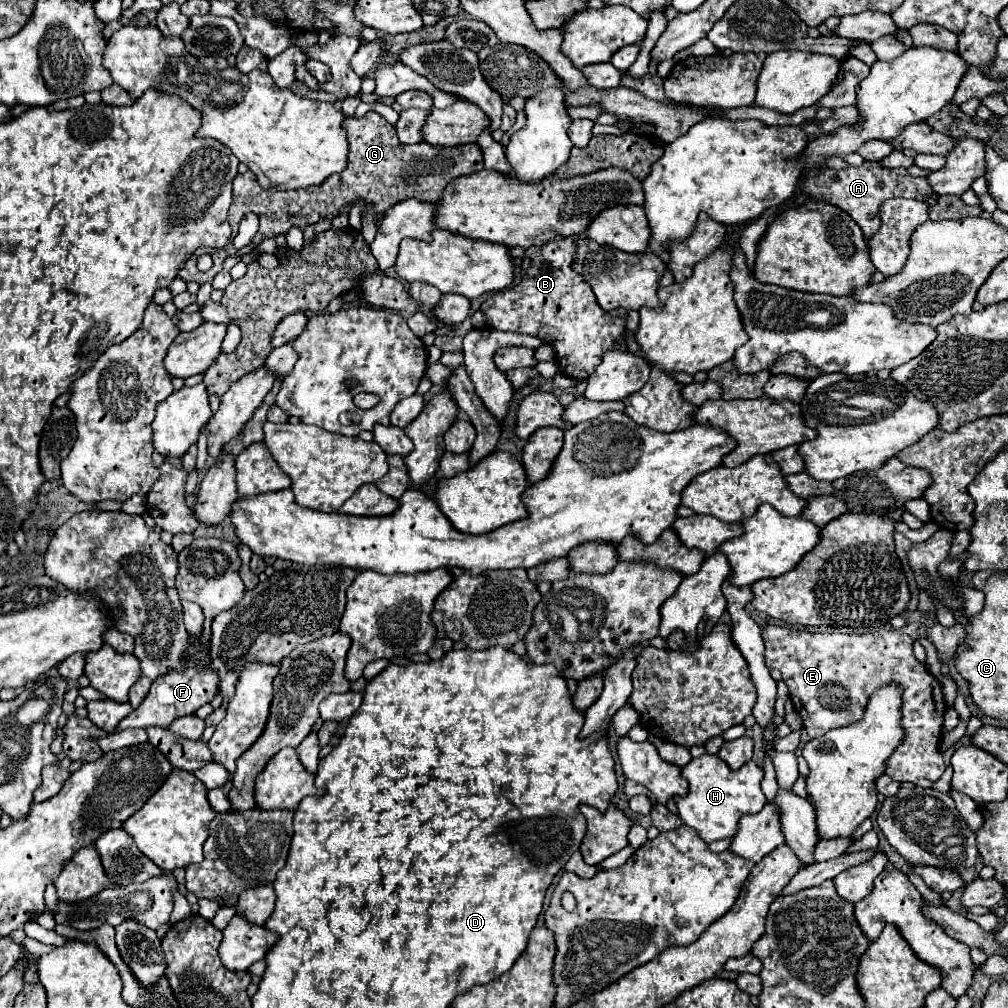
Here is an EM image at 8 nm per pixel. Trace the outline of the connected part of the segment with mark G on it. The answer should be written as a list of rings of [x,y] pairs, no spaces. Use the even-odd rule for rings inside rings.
[[[366,113],[364,117],[348,117],[344,119],[344,131],[348,135],[350,153],[348,153],[348,167],[326,179],[322,185],[308,187],[308,189],[296,189],[296,191],[274,191],[264,189],[256,183],[256,175],[252,171],[246,171],[244,175],[236,175],[234,179],[234,191],[232,191],[232,205],[228,211],[228,223],[232,227],[232,233],[238,233],[238,223],[246,213],[256,213],[260,219],[260,229],[254,237],[254,241],[244,247],[242,251],[234,249],[234,245],[226,245],[220,249],[208,249],[206,253],[214,259],[214,267],[206,273],[200,273],[196,269],[196,259],[202,255],[198,249],[186,265],[178,271],[178,277],[182,281],[196,281],[212,283],[212,279],[222,271],[222,263],[230,255],[242,255],[254,249],[264,239],[274,239],[276,235],[286,235],[290,227],[304,229],[306,225],[314,225],[320,219],[334,219],[342,213],[346,205],[354,205],[358,201],[364,201],[362,213],[372,209],[374,213],[374,225],[380,225],[380,219],[384,213],[394,207],[394,203],[400,203],[404,199],[416,197],[420,201],[438,201],[444,193],[444,187],[462,175],[472,175],[482,171],[482,151],[478,145],[460,145],[460,147],[432,147],[428,143],[416,143],[416,145],[404,145],[398,141],[396,127],[390,125],[380,113]]]

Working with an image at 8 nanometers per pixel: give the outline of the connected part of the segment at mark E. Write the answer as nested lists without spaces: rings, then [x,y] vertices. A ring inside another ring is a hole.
[[[764,627],[764,663],[778,669],[788,685],[794,709],[802,717],[810,739],[830,729],[850,725],[862,719],[868,697],[888,681],[902,685],[902,725],[906,737],[888,759],[886,775],[898,783],[910,781],[920,787],[932,787],[944,773],[946,763],[938,743],[942,737],[942,717],[946,711],[942,687],[912,653],[912,637],[902,631],[876,631],[868,635],[846,633],[810,633],[788,627]]]

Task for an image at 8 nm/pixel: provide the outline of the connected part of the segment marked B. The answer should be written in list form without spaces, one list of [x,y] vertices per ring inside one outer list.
[[[562,237],[552,239],[544,247],[530,247],[522,263],[522,281],[516,287],[492,293],[480,311],[486,313],[494,329],[530,333],[544,339],[554,347],[560,371],[582,381],[592,375],[606,351],[626,349],[624,329],[628,311],[602,311],[590,287],[572,271],[574,253],[574,239]]]

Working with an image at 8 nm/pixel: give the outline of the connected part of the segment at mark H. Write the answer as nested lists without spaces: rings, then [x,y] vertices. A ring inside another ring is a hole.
[[[706,753],[698,759],[692,759],[682,769],[682,777],[688,781],[688,795],[674,799],[680,819],[684,821],[684,825],[696,829],[706,843],[736,835],[740,817],[748,813],[758,813],[766,805],[766,797],[760,789],[764,769],[758,767],[754,761],[748,761],[744,767],[734,771],[718,755]]]

